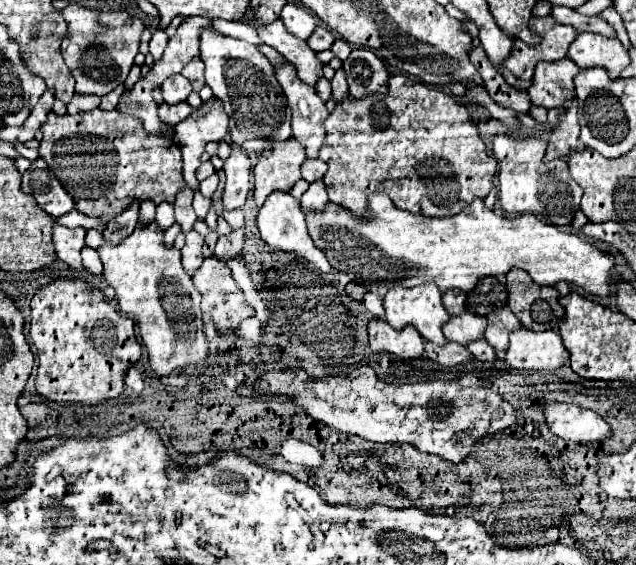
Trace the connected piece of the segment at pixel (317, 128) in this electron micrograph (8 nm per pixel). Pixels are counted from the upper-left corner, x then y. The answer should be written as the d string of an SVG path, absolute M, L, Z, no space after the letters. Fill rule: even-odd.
M289 62L277 64L275 74L293 112L293 136L305 146L307 158L317 158L323 144L323 122L329 116L329 110L317 90L299 80L297 68Z

